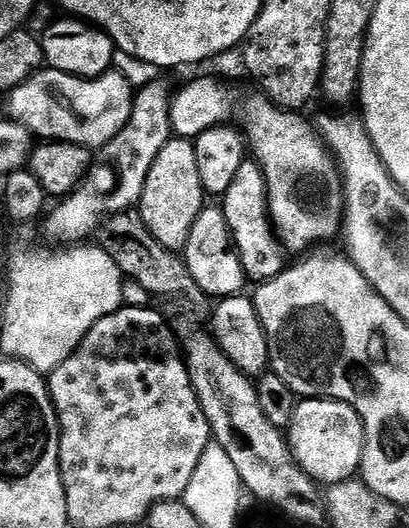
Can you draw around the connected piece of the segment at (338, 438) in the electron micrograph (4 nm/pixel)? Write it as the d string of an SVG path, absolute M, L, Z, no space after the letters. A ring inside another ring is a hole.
M305 399L300 404L291 434L296 463L318 484L343 483L360 472L367 432L361 414L354 407L339 403L336 399Z

